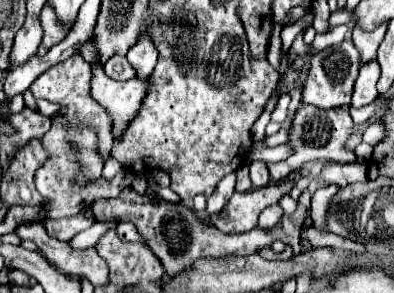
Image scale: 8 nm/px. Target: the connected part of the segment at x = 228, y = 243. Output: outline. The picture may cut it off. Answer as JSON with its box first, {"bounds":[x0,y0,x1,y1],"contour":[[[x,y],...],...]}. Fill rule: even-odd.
{"bounds":[91,163,367,277],"contour":[[[329,163],[329,165],[323,167],[323,171],[317,177],[311,179],[309,187],[301,193],[301,197],[297,201],[297,211],[293,215],[283,213],[281,223],[273,229],[255,227],[253,231],[247,231],[247,233],[241,233],[241,235],[223,235],[221,231],[215,231],[215,227],[203,227],[203,223],[199,223],[199,217],[189,207],[173,205],[173,203],[165,203],[165,201],[159,201],[155,205],[149,199],[149,195],[141,197],[133,189],[125,189],[117,199],[95,201],[91,205],[91,211],[93,211],[97,221],[119,219],[119,221],[133,223],[139,229],[139,235],[143,237],[145,245],[159,257],[167,275],[171,277],[175,271],[183,271],[183,267],[191,267],[191,263],[195,259],[203,257],[203,255],[251,255],[251,253],[257,253],[265,247],[271,247],[273,241],[283,241],[285,245],[291,245],[293,255],[297,255],[301,251],[301,247],[299,247],[301,225],[303,225],[303,219],[305,219],[305,213],[309,211],[313,193],[323,185],[337,183],[339,187],[345,187],[345,185],[355,183],[355,181],[367,181],[367,163],[351,163],[351,165]]]}

